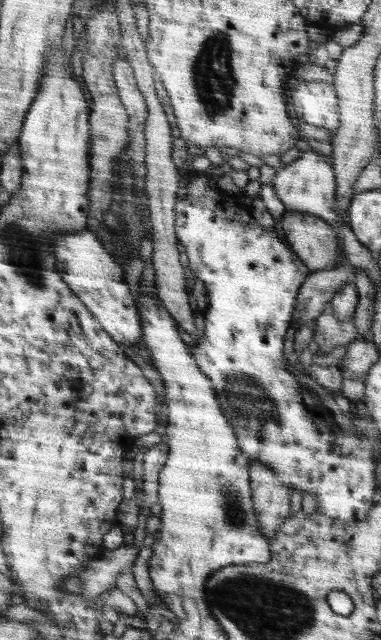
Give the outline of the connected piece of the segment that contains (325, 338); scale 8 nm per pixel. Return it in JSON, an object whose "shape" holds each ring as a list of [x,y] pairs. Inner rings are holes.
{"shape":[[[329,303],[324,305],[321,311],[322,315],[317,318],[317,326],[313,327],[314,334],[312,339],[318,345],[318,349],[324,353],[329,353],[339,345],[347,346],[360,338],[356,326],[351,320],[341,321],[333,315],[332,305]]]}

